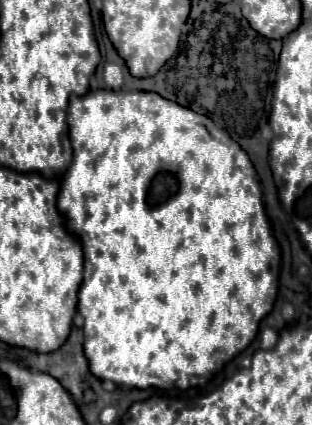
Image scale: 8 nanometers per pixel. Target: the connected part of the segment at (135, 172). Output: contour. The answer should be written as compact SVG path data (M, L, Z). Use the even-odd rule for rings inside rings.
M97 89L97 91L89 91L87 95L73 95L71 101L69 101L69 137L71 137L71 145L73 145L73 163L69 165L69 169L65 171L63 175L63 183L61 183L61 191L59 191L59 197L57 197L57 207L59 211L65 215L67 219L67 225L69 225L69 231L73 231L81 243L83 243L83 253L85 253L85 279L83 279L83 285L81 285L81 291L79 291L79 313L83 315L85 319L85 325L83 325L83 331L85 331L85 357L89 359L89 367L91 367L91 373L99 379L107 379L107 381L113 381L121 387L137 387L137 389L147 389L147 387L159 387L159 389L189 389L189 387L195 387L195 385L205 385L207 379L219 371L229 359L233 359L235 355L239 355L257 335L259 331L259 321L265 317L265 313L271 311L273 307L273 299L277 295L277 277L279 277L279 263L281 263L281 253L279 253L279 245L273 237L273 229L271 229L271 223L265 215L265 207L263 207L263 199L261 199L261 185L257 181L257 173L255 173L255 167L253 163L249 161L249 155L241 149L241 145L237 141L233 141L229 137L229 133L225 129L219 129L215 127L215 123L209 119L209 117L203 117L201 113L195 113L193 109L187 109L175 101L167 101L165 97L159 97L159 93L143 93L143 91L111 91L111 89Z

